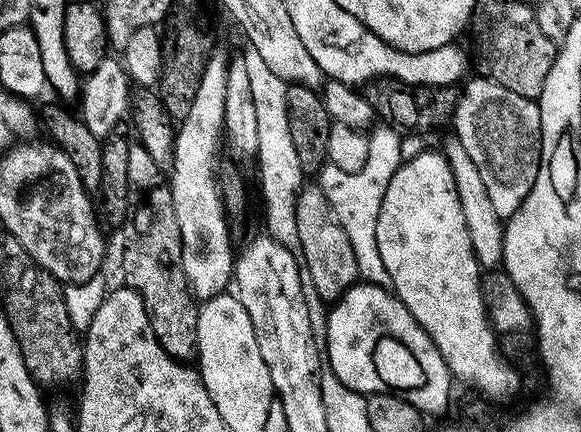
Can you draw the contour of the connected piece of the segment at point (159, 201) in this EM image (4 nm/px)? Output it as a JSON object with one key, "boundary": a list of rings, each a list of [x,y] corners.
{"boundary":[[[133,142],[129,146],[127,174],[130,185],[134,189],[145,188],[145,224],[149,228],[161,228],[161,232],[149,232],[145,240],[133,240],[125,248],[121,256],[121,272],[125,275],[124,283],[139,293],[147,312],[147,319],[159,346],[164,352],[178,362],[189,362],[197,355],[197,309],[195,297],[189,290],[189,283],[183,274],[183,246],[179,234],[179,222],[175,218],[175,206],[169,193],[166,173],[151,162],[151,154],[141,148],[140,143]]]}

